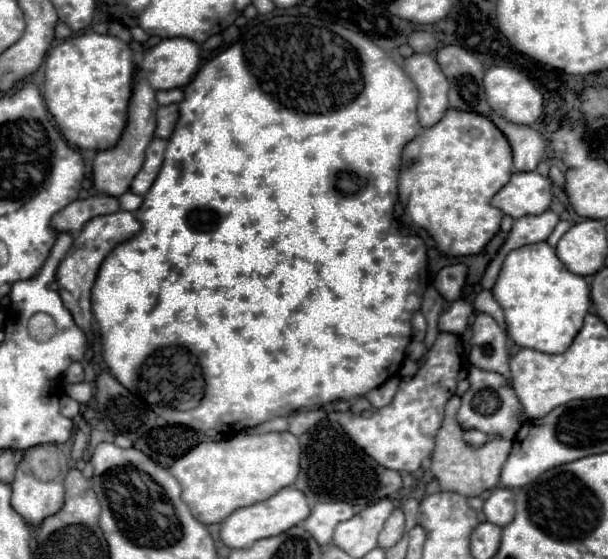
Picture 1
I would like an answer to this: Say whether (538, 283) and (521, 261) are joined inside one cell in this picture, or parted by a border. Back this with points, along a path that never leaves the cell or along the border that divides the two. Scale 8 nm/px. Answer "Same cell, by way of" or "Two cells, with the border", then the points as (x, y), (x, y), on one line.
Same cell, by way of (537, 268)

